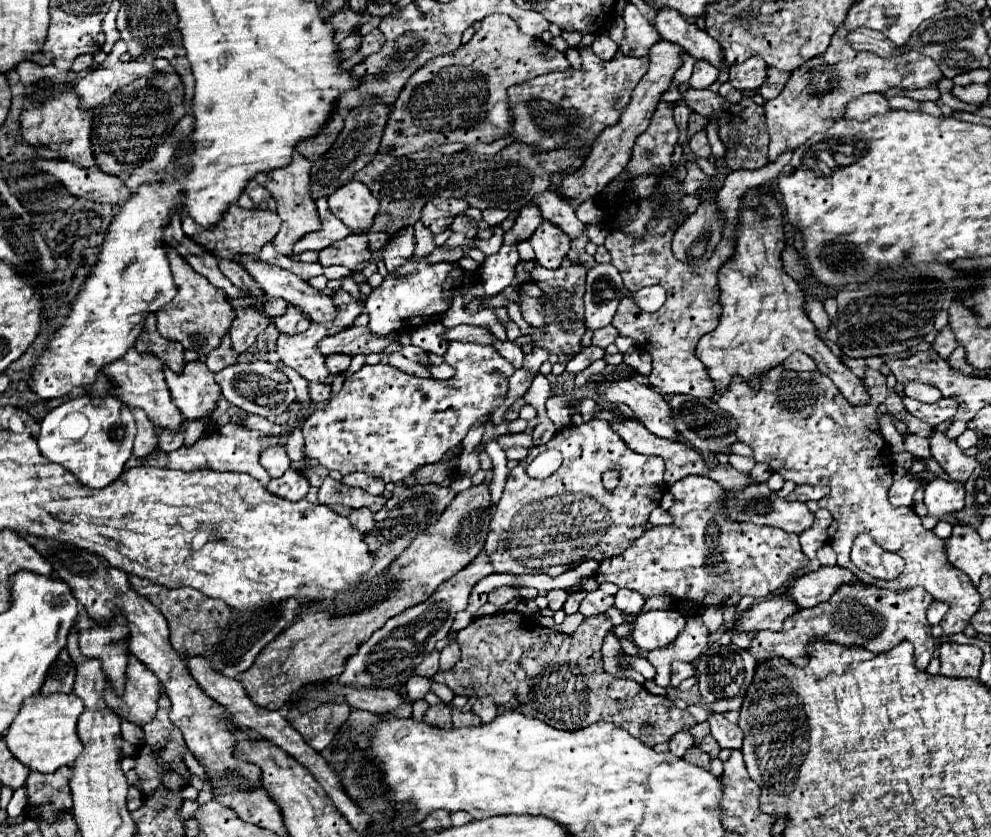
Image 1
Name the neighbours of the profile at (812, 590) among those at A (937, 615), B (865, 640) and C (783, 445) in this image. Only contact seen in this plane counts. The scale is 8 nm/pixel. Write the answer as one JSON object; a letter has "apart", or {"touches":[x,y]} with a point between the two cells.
{"A":"apart","B":{"touches":[832,595]},"C":{"touches":[845,567]}}

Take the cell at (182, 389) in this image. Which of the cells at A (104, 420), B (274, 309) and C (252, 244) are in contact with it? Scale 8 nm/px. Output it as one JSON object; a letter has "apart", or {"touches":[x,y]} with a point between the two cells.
{"A":"apart","B":"apart","C":"apart"}

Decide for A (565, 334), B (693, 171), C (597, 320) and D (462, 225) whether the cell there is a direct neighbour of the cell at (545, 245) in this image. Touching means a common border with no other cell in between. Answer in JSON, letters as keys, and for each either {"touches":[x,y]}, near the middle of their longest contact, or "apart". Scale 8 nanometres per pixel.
{"A":{"touches":[550,268]},"B":"apart","C":"apart","D":"apart"}

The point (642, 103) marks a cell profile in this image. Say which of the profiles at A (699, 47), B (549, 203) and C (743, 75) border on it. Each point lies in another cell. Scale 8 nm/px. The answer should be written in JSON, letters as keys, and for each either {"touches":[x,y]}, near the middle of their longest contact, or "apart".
{"A":{"touches":[673,43]},"B":{"touches":[564,198]},"C":"apart"}

